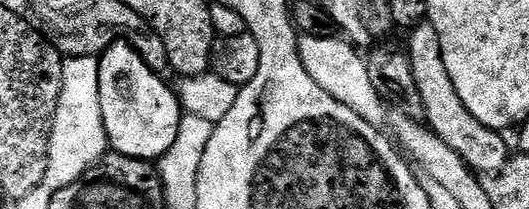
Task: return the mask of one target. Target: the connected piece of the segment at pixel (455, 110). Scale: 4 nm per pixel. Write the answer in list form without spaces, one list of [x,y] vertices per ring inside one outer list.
[[[429,23],[415,26],[410,30],[405,46],[407,60],[411,62],[411,74],[417,79],[417,91],[421,91],[423,117],[431,130],[440,137],[476,174],[494,175],[501,172],[508,163],[507,141],[502,132],[491,128],[486,120],[480,119],[471,112],[471,106],[461,103],[461,95],[457,95],[457,87],[453,87],[453,79],[449,67],[445,67],[445,59],[441,51],[441,39],[437,39],[437,31]]]

